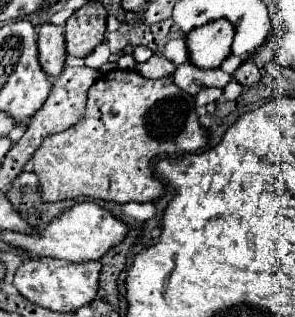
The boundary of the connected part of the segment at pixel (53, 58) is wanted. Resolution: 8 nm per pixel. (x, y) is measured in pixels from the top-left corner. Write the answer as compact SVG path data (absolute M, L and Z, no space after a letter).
M56 24L40 26L38 52L40 52L42 70L50 76L58 76L64 70L64 62L66 62L64 26L56 26Z

